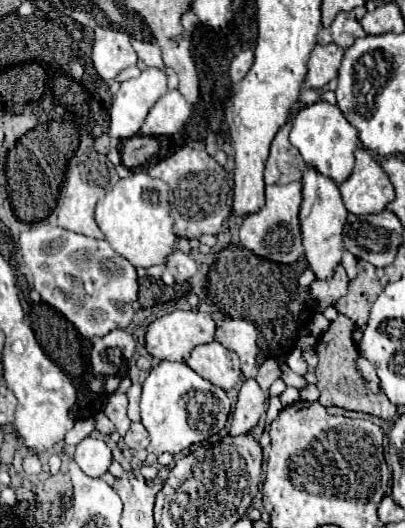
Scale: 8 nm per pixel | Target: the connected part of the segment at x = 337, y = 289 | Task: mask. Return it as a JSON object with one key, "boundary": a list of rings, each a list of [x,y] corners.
{"boundary":[[[337,265],[337,269],[335,269],[335,273],[333,273],[331,279],[327,279],[327,281],[315,279],[311,283],[309,291],[319,301],[319,307],[323,311],[325,307],[333,305],[335,301],[339,301],[347,293],[347,283],[349,283],[349,279],[347,279],[345,269],[341,265]]]}

